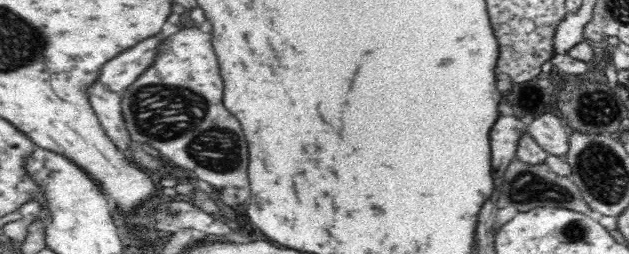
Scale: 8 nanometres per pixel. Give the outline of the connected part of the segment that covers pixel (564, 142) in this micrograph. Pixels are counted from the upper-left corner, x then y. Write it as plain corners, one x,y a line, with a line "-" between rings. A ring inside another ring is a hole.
551,113
541,114
528,125
527,131
549,155
565,158
570,141
569,130
563,119

